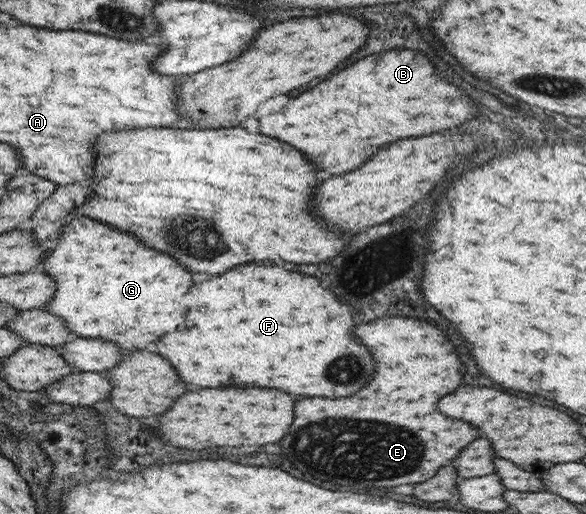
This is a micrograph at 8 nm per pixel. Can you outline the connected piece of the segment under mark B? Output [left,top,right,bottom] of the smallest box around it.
[259,49,479,173]

